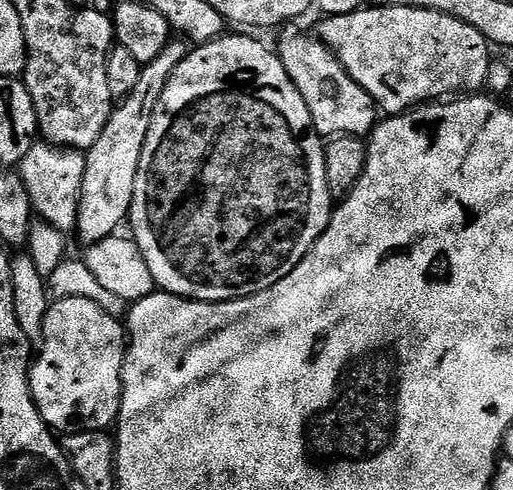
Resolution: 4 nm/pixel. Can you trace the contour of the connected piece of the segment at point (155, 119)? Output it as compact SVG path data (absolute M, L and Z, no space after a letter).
M226 33L219 39L212 39L209 43L203 43L194 46L192 50L186 54L185 59L177 68L172 77L167 81L167 85L163 89L163 97L159 97L159 105L155 105L155 113L151 117L151 129L147 129L147 141L143 145L143 153L139 157L139 173L135 177L135 193L131 201L131 209L127 220L128 226L133 226L131 238L133 242L139 245L139 249L143 253L143 261L147 261L147 269L151 269L151 277L154 284L164 294L179 295L183 299L196 299L199 303L226 303L232 299L242 299L248 295L254 295L260 291L265 291L271 285L275 285L279 281L283 281L283 277L287 277L287 273L291 273L291 269L295 269L295 265L299 265L299 261L303 261L303 257L313 248L315 241L327 229L329 219L333 216L335 210L335 200L327 189L327 169L325 168L325 143L322 136L317 134L313 128L311 121L311 113L307 109L307 101L303 101L303 97L299 97L299 89L295 89L295 85L291 81L291 77L287 77L287 69L283 69L281 59L278 57L276 50L264 47L257 39L252 39L252 34L237 33L241 35L232 35Z

